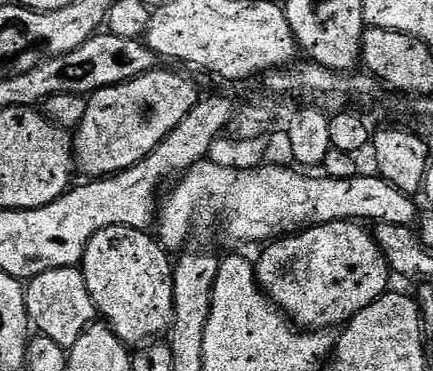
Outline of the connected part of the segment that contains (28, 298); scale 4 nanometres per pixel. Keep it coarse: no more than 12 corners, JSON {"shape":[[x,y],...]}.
{"shape":[[79,266],[27,280],[39,334],[72,347],[98,312]]}

